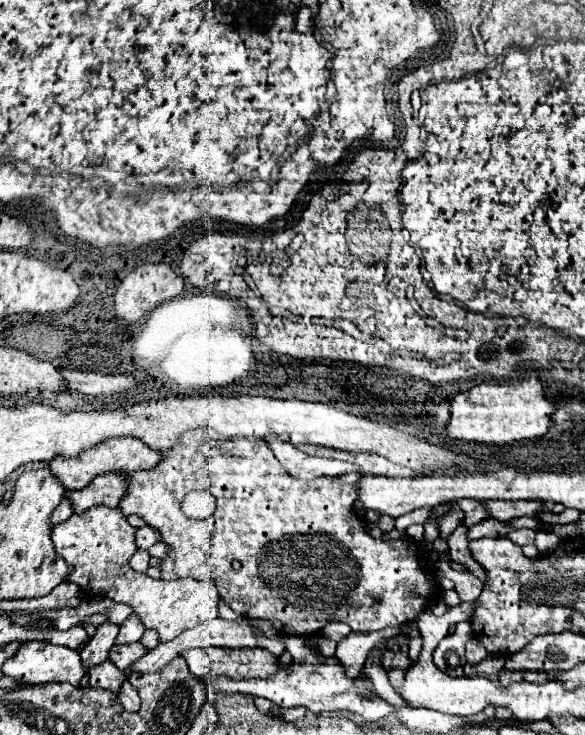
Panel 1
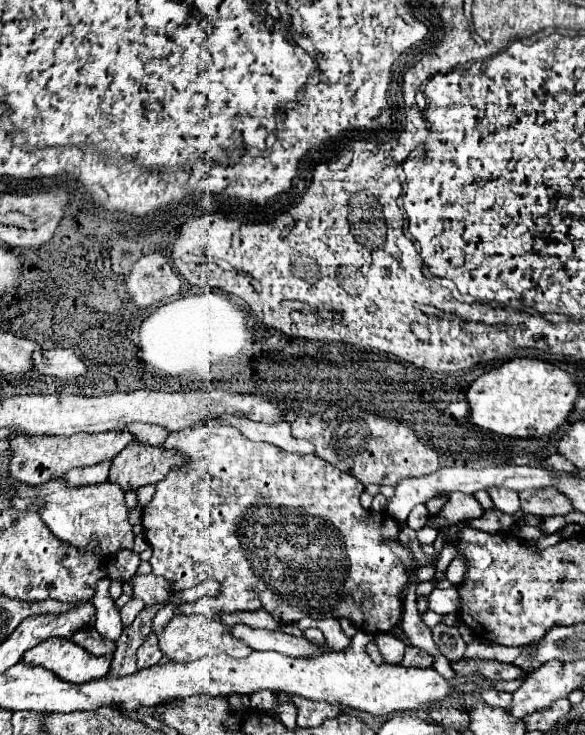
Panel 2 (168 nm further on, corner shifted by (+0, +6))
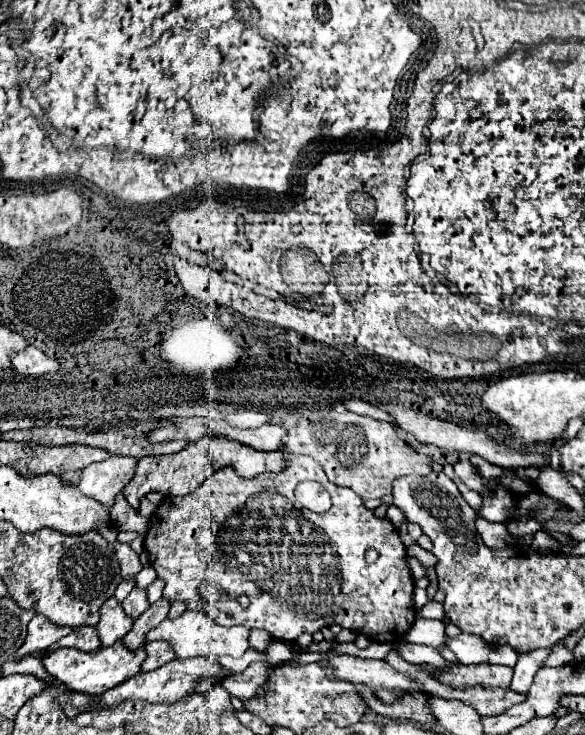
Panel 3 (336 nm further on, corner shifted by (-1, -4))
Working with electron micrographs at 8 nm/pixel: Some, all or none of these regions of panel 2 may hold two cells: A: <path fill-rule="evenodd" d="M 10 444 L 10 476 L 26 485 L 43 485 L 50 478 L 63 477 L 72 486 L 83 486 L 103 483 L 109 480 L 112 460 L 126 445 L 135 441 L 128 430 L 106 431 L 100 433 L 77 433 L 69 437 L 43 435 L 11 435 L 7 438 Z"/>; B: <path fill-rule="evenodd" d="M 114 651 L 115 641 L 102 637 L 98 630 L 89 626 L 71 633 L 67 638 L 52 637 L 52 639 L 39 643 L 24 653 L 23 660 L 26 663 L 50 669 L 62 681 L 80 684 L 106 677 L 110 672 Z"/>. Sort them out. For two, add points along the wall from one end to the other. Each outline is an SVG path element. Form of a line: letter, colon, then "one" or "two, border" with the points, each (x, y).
A: two, border (111, 460), (103, 460), (88, 466), (75, 466), (63, 475)
B: two, border (67, 638), (92, 654), (112, 654)

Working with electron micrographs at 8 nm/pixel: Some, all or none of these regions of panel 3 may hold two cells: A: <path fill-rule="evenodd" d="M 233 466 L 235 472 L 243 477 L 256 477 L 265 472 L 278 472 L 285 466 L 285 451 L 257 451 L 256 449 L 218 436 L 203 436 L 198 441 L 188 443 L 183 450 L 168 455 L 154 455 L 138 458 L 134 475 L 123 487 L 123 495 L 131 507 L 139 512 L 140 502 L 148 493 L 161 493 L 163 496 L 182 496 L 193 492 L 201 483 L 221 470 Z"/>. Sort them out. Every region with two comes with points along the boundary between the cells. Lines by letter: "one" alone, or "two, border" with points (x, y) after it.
A: one

